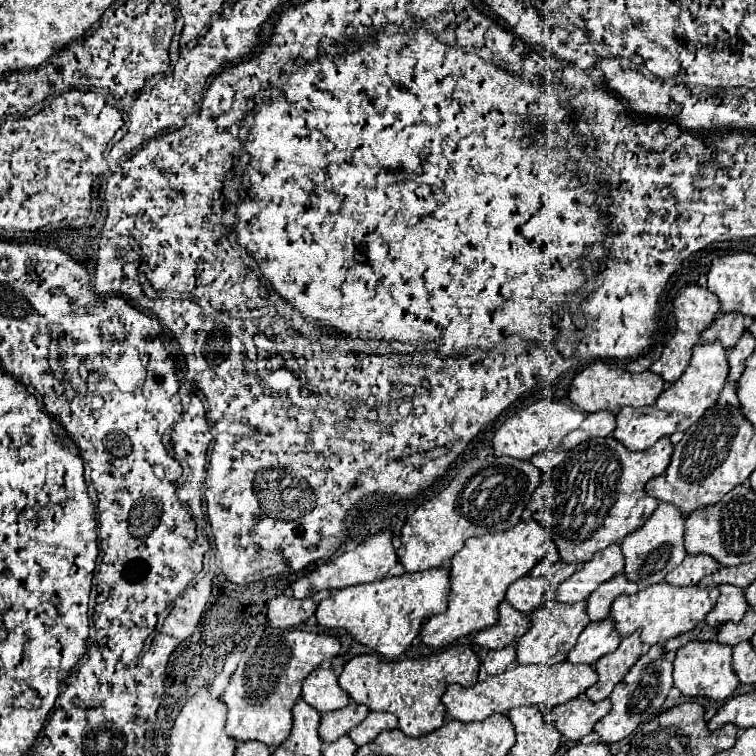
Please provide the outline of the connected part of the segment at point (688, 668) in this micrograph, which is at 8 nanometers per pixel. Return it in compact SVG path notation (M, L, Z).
M692 640L676 652L674 660L674 686L686 696L706 696L710 700L726 700L740 684L738 674L732 670L732 648L718 642Z

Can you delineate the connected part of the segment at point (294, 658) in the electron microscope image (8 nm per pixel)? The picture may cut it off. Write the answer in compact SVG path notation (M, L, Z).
M298 628L270 630L270 634L264 634L258 644L248 646L222 695L223 702L228 706L227 734L238 742L260 740L268 746L282 744L292 728L292 706L300 696L302 680L316 666L332 660L338 650L338 636L314 634Z

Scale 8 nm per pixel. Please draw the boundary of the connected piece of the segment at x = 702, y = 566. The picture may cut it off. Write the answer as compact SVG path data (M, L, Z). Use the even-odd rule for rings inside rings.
M686 556L684 562L680 566L676 566L672 572L666 574L666 582L674 584L674 586L692 586L698 584L706 574L716 572L720 568L720 564L712 558L712 556Z

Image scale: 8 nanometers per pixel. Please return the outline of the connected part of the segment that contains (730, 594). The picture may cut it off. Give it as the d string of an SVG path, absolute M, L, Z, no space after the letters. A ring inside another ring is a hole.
M720 584L720 598L716 606L708 612L706 624L710 626L720 626L728 620L740 622L742 616L746 614L746 598L742 588L734 588L732 584Z

